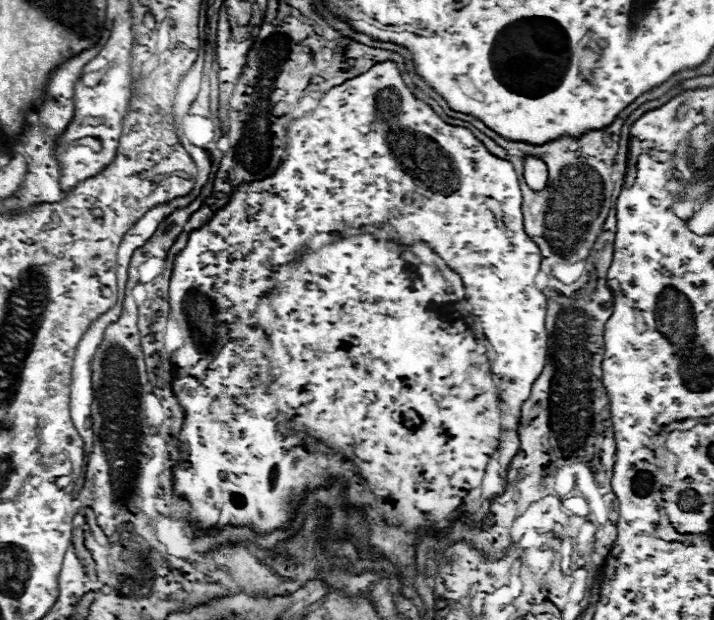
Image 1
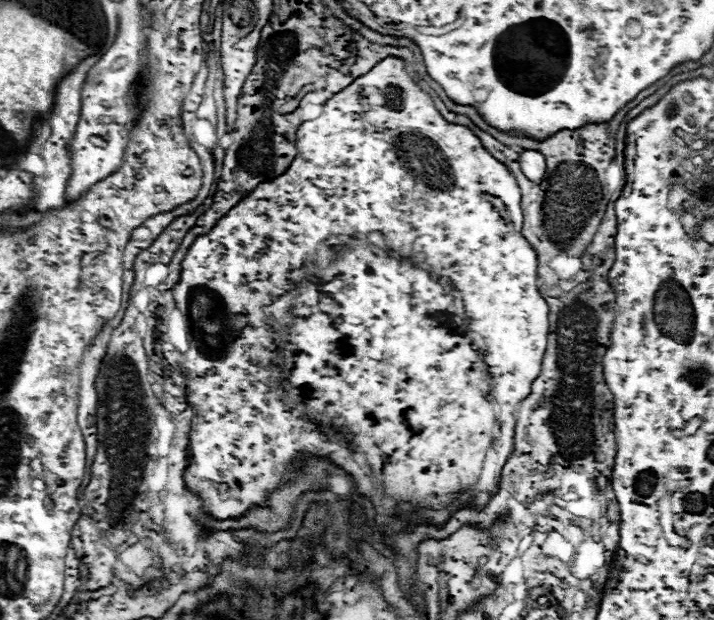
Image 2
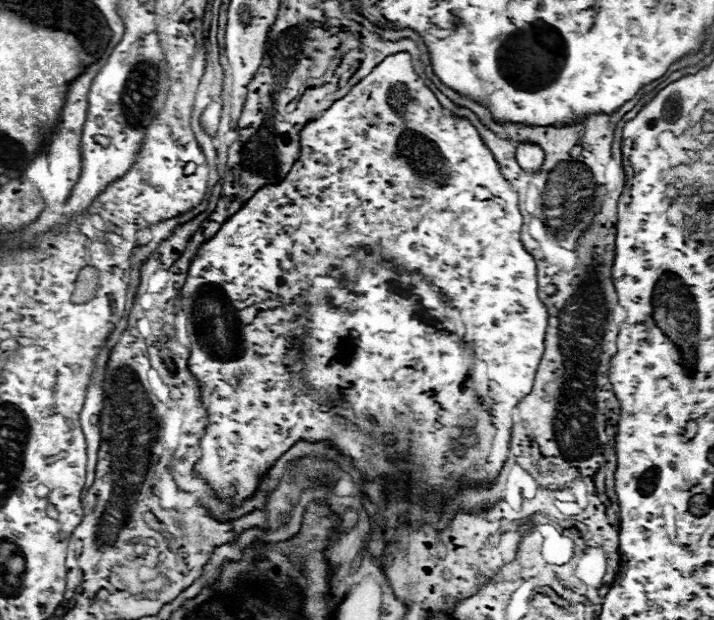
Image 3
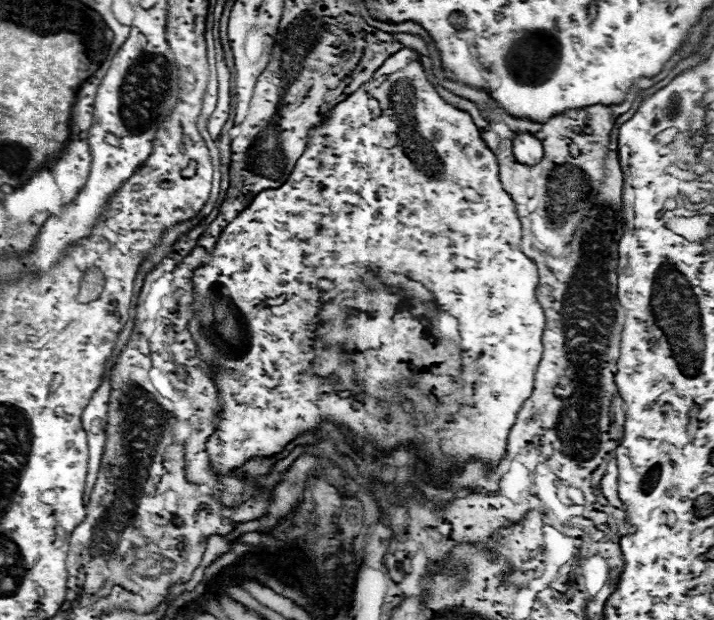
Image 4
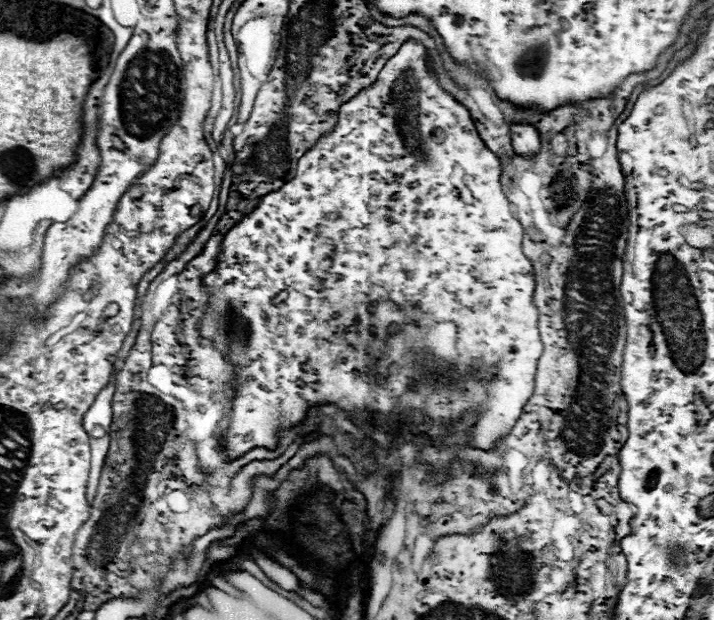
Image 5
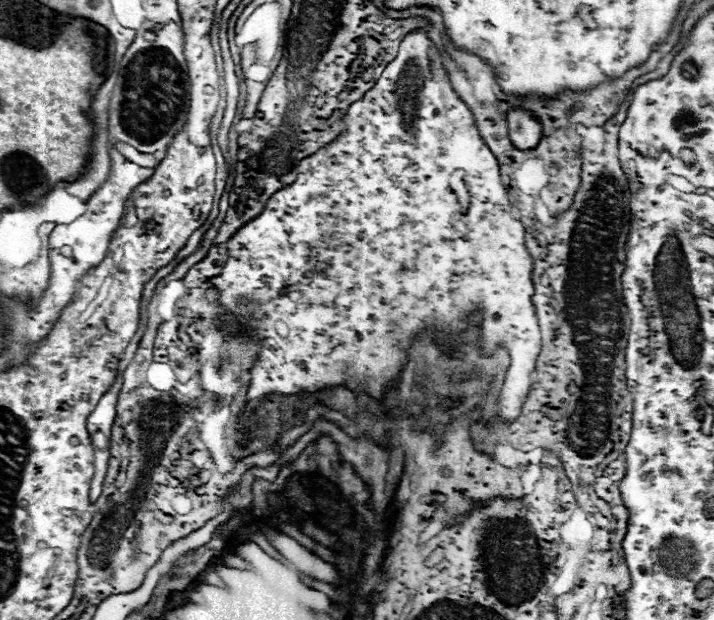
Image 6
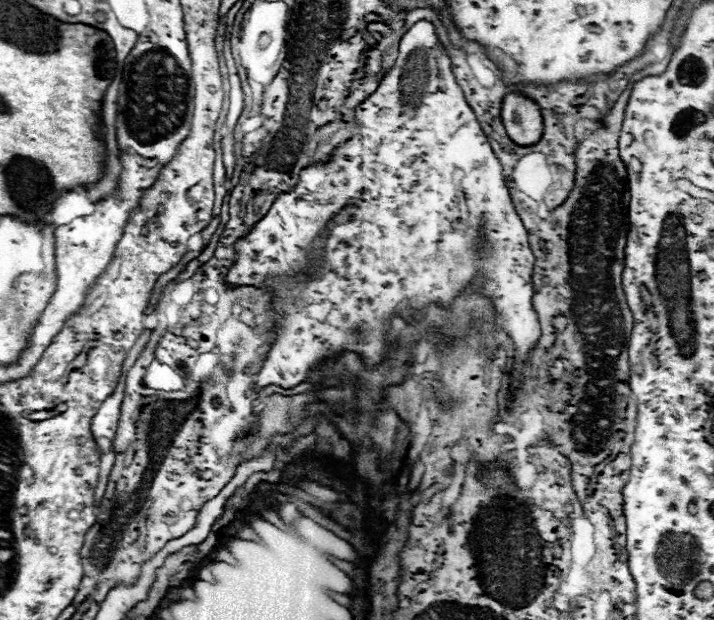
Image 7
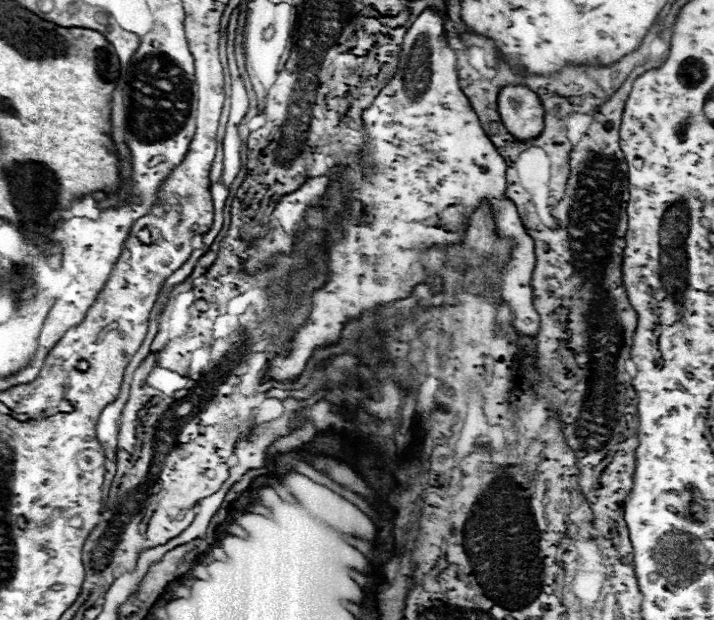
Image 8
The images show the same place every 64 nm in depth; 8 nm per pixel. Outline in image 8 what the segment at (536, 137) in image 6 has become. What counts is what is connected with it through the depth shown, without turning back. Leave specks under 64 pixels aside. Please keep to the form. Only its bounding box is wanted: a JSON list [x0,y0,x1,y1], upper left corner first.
[498,86,542,140]

